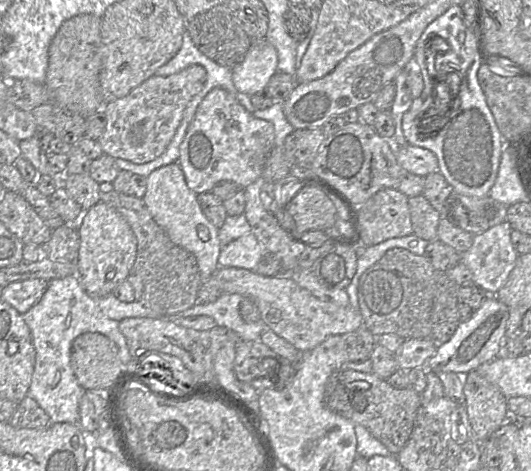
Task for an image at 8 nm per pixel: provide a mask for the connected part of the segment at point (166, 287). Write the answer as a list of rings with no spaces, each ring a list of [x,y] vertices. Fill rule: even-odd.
[[[115,190],[101,194],[101,200],[114,207],[127,220],[137,238],[137,256],[127,280],[135,291],[136,301],[155,311],[159,317],[170,317],[197,304],[198,291],[202,285],[202,275],[195,255],[176,245],[150,214],[143,198],[129,196]]]

